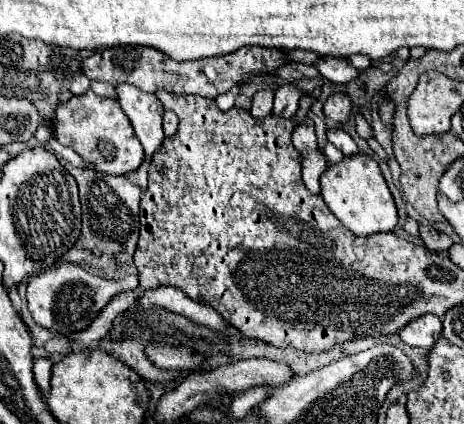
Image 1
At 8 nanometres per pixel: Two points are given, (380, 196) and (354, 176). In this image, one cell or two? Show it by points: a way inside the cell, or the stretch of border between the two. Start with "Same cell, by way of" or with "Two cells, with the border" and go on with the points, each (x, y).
Same cell, by way of (363, 189)

